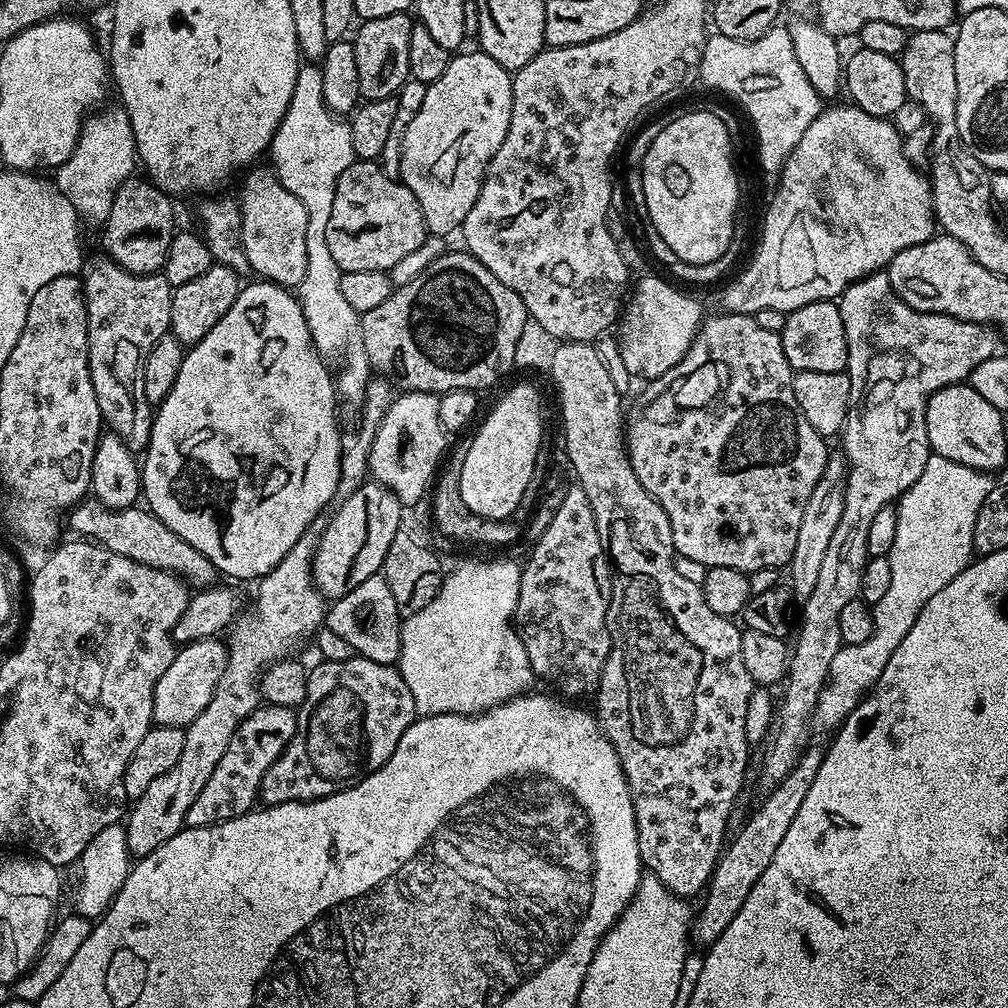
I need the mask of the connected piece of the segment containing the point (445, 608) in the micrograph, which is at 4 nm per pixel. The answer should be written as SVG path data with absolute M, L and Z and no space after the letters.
M468 560L460 564L451 573L444 577L444 585L440 587L440 593L431 600L422 610L411 613L400 626L400 659L398 667L406 686L410 686L410 694L414 694L414 706L420 716L437 716L443 712L459 712L461 714L479 714L487 712L490 708L496 708L506 700L513 700L516 696L525 695L533 687L534 677L530 658L526 658L526 650L520 635L514 627L514 617L518 606L518 590L520 589L520 574L522 568L519 563L512 560Z

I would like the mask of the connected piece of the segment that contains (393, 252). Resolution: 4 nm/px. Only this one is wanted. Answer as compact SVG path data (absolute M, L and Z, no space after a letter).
M356 160L346 170L342 170L342 178L338 178L338 186L334 190L334 206L330 210L330 222L326 226L326 243L330 245L330 254L328 256L334 258L334 262L338 262L341 272L353 272L354 270L388 272L396 263L401 262L406 254L411 254L414 250L417 250L418 246L422 246L422 242L428 235L429 230L422 218L422 206L418 206L418 198L414 198L414 194L410 194L408 187L397 177L387 176L379 163L371 160Z

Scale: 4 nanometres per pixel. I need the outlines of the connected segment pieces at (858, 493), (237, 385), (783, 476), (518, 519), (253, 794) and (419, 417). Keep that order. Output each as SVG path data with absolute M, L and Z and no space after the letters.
M881 270L855 280L839 297L842 326L846 330L846 350L848 351L847 373L850 378L850 406L848 421L844 424L842 455L848 465L846 478L846 504L842 506L842 518L830 537L830 546L819 569L818 584L808 600L803 601L804 613L800 616L800 629L796 632L796 645L793 643L788 658L788 675L783 681L784 697L779 697L778 711L774 716L774 731L767 741L764 761L760 764L760 780L766 786L782 782L798 762L798 758L809 747L810 725L818 694L828 681L830 662L842 646L838 630L838 614L846 602L857 599L860 594L862 570L870 559L866 538L870 535L870 525L878 515L878 510L899 501L926 470L930 455L928 435L926 434L926 406L928 400L938 390L951 384L963 384L968 375L982 362L997 355L1000 344L997 329L983 324L966 322L953 316L943 316L933 312L915 312L890 286L887 271Z
M267 282L257 283L257 288L241 287L240 296L226 310L224 317L217 322L214 330L206 334L197 344L185 351L182 370L178 370L178 378L170 394L155 409L152 417L152 429L148 439L148 447L142 453L140 469L140 486L142 500L149 512L153 512L163 524L170 526L178 538L190 542L194 550L198 550L208 559L217 573L233 576L236 580L259 581L261 576L270 574L286 554L290 554L290 546L302 538L302 534L313 527L316 515L338 496L340 487L340 424L336 421L336 404L338 393L333 373L320 351L310 338L310 326L306 326L306 318L302 314L299 299L289 289L281 288Z
M704 326L696 333L696 339L692 341L690 358L680 360L673 368L666 370L666 374L662 374L657 380L651 381L651 383L645 387L648 389L644 392L644 401L641 402L640 409L638 409L633 416L631 413L626 420L626 449L628 451L628 461L634 470L634 474L638 478L638 482L642 482L642 486L662 506L662 510L666 510L666 518L670 518L670 530L674 538L677 556L691 558L694 562L702 562L705 569L717 568L718 566L730 566L734 570L746 573L758 571L759 568L777 568L780 570L791 563L792 555L794 554L794 546L798 546L798 525L802 523L802 514L806 514L806 502L810 502L810 494L814 491L814 486L818 486L818 478L822 478L822 470L826 470L826 462L830 455L830 449L824 445L827 444L825 437L820 436L818 430L814 430L814 426L810 426L810 422L806 422L806 414L802 414L802 410L794 398L794 390L792 389L793 371L794 369L790 366L790 362L786 362L786 350L782 350L779 332L762 330L755 326L749 326L749 328L708 328L708 326Z
M538 456L534 462L534 474L530 474L530 483L526 485L526 490L522 490L522 502L516 507L515 517L506 520L482 520L468 509L466 502L462 502L462 494L456 496L456 460L445 459L430 488L432 516L436 519L441 534L457 540L460 544L485 544L488 548L495 544L512 544L523 537L526 525L533 519L532 511L540 500L544 479L549 476L550 470L544 466L544 456Z
M270 703L255 708L240 723L234 738L230 738L230 746L226 746L226 754L222 754L222 762L214 766L214 774L210 774L210 782L202 786L202 794L194 798L194 806L190 806L190 814L186 814L187 827L205 828L208 824L221 824L230 818L238 818L242 814L253 811L266 770L274 766L274 762L282 754L282 750L286 750L290 738L294 738L295 733L296 712L293 709Z
M401 391L376 428L368 455L368 471L375 483L386 486L400 499L401 505L408 506L423 496L425 499L445 459L446 433L438 418L439 405L437 393Z

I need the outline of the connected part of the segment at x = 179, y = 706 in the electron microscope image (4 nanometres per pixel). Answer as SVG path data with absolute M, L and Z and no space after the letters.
M223 639L193 640L177 651L176 657L166 666L166 674L158 678L158 686L154 686L154 710L152 719L156 724L170 724L175 728L184 728L192 724L202 710L206 710L206 702L214 694L218 686L218 678L228 665L228 645Z

